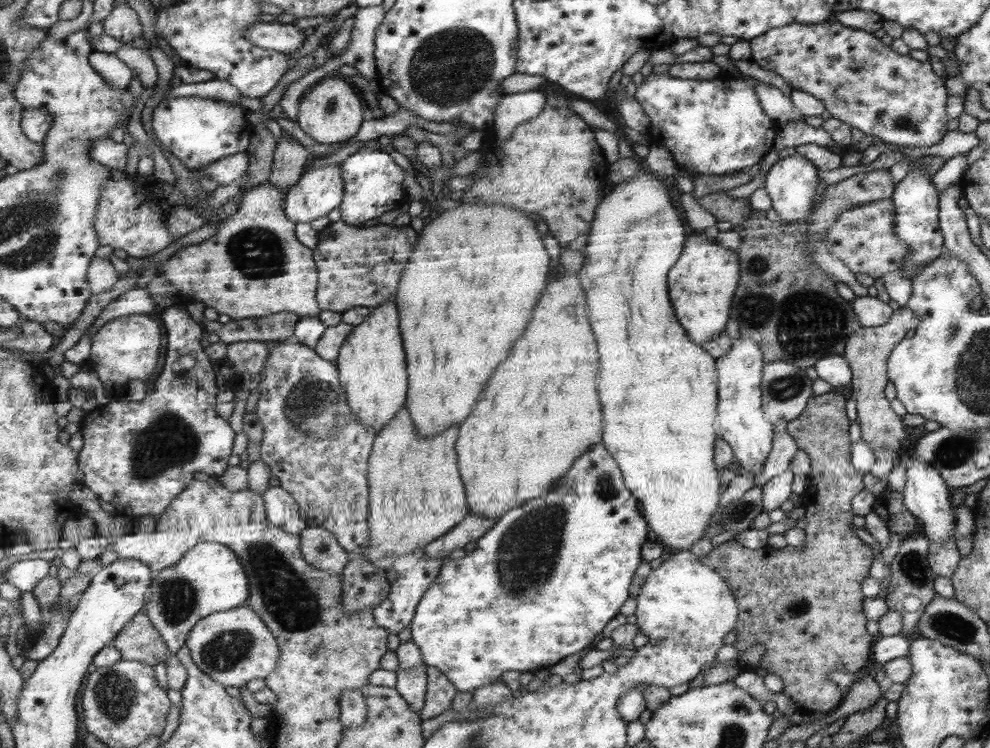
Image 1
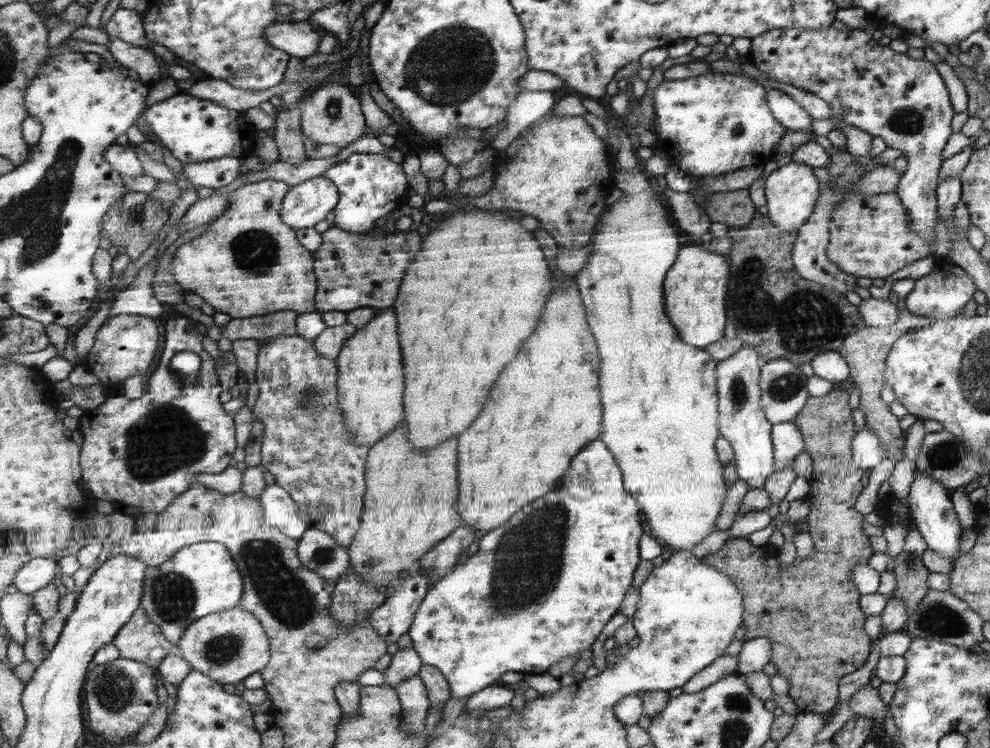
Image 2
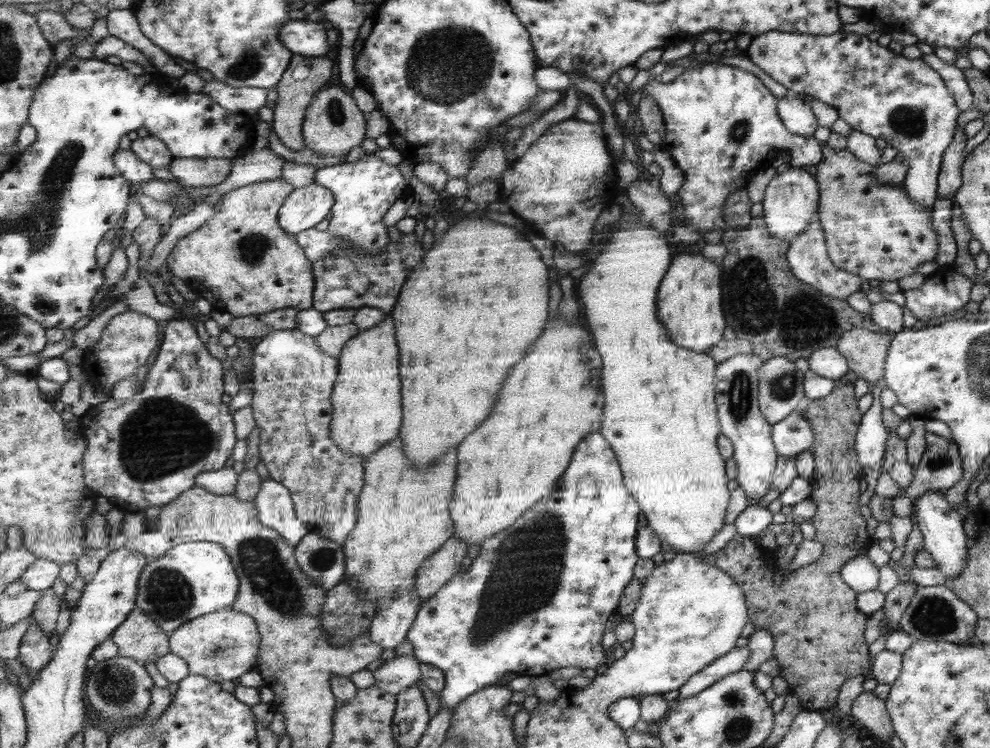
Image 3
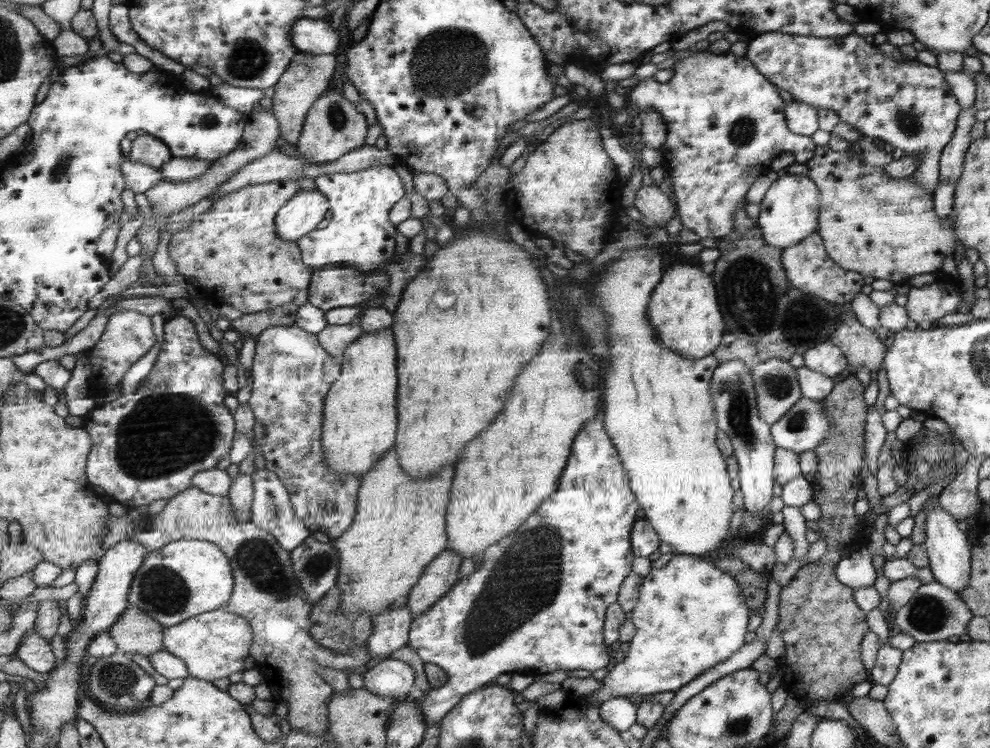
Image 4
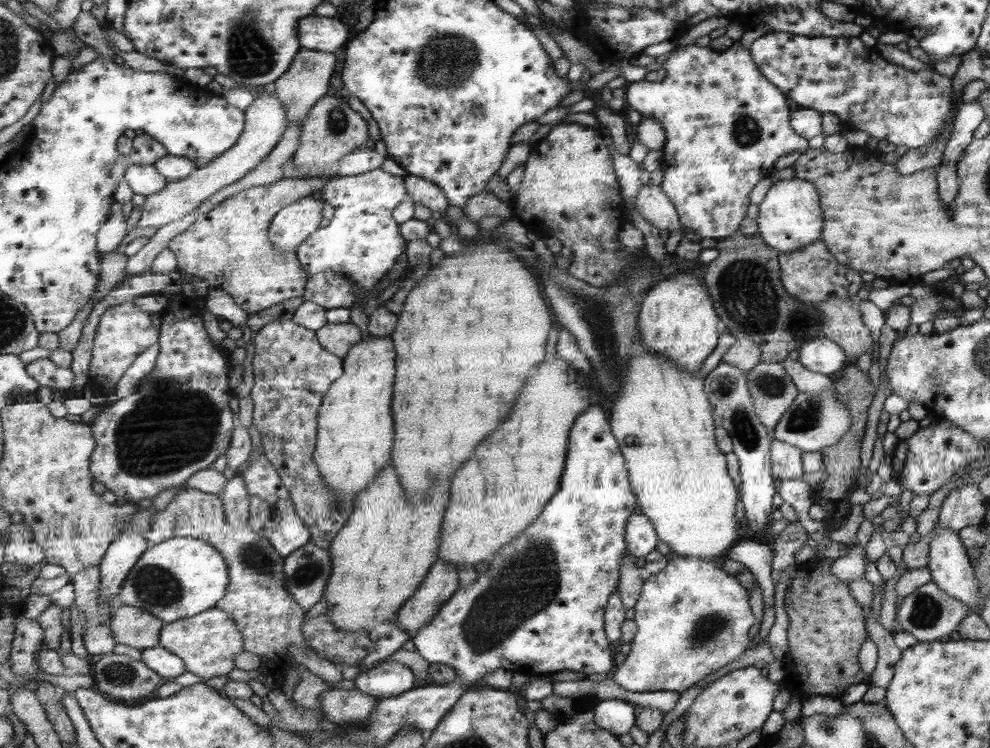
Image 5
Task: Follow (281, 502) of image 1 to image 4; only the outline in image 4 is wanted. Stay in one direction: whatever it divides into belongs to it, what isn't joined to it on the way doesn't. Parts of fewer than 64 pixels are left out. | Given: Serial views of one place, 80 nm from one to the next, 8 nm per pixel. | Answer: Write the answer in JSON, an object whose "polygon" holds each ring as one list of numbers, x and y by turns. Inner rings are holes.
{"polygon":[[266,466,257,469,253,474,255,487,254,501,252,504,252,522,259,528,270,532,279,544,291,552,301,546,311,536,310,528,297,516,294,504,291,500,291,493,286,484,279,478,279,475,268,469]]}

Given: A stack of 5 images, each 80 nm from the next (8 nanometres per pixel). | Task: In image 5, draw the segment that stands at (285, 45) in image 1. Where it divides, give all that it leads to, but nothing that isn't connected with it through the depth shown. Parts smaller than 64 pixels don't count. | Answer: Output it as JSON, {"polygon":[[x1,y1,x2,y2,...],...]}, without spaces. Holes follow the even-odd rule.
{"polygon":[[308,16,300,23,299,34,303,47,330,53,346,47,351,38,349,26,338,16]]}

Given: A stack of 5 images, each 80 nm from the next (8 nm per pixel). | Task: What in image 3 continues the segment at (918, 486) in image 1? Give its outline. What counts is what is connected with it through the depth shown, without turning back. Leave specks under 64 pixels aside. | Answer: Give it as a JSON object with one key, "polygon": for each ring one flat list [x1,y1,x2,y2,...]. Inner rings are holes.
{"polygon":[[937,489,926,490,913,500,912,514,914,524,917,524,922,534,922,548,933,559,937,571,947,580,957,576,967,565,967,546,965,534,961,528,961,520,955,510,949,508,949,501]]}

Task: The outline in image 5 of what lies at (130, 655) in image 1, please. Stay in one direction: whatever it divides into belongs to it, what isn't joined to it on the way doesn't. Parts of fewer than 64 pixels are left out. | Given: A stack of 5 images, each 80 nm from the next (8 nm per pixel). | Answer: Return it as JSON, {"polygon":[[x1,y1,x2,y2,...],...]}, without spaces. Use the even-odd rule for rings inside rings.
{"polygon":[[123,604,118,605,110,621,118,643,141,651,161,645,160,638,165,625,164,620,143,608]]}

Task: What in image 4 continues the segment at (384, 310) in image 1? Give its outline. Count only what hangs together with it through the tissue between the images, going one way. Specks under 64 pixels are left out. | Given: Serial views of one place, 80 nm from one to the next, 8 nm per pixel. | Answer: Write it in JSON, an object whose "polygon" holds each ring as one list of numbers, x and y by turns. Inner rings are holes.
{"polygon":[[391,328,366,333,343,355,342,375,333,383,324,408,324,462,333,472,366,477,368,470,393,446,397,428,397,350]]}

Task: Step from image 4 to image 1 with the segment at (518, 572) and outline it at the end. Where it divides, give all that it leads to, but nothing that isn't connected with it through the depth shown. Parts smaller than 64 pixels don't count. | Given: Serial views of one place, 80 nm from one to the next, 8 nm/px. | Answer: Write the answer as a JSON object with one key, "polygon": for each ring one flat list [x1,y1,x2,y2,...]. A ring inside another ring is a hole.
{"polygon":[[599,442,585,454,575,459,570,470,562,475,557,482,559,484,555,484,555,488,549,492,549,496,547,498,543,496,543,502,541,502,541,498,535,498,535,500,531,500,531,502,527,502,519,508,507,511,495,520,490,529,476,540,476,547,466,553,463,558,460,560,445,560,437,578,418,602,414,618,411,619,408,626,411,635,410,640,420,650,422,663,426,666,435,667,441,674,444,674,458,693,472,693,477,691,478,688,499,681,501,674,507,672,507,670,534,673,535,671,549,669,553,664,557,664,561,658,583,650,583,646,587,646,599,634,599,630,603,630,603,626,613,618,613,614,617,614,617,610,621,610,622,604,630,596,628,593,629,586,631,586,634,572,641,562,639,560,639,548,647,538,648,524,645,524,645,520,639,512,637,500,634,496,631,496,629,489,624,487,622,474,615,459]]}

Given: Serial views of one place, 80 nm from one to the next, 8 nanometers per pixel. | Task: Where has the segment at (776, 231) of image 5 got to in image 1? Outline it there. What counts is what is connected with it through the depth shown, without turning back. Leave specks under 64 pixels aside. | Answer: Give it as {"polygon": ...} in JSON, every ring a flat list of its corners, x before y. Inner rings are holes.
{"polygon":[[796,152,772,164,765,175,763,188,771,199,773,210,781,221,798,222,806,218,810,211,817,184,817,168,805,156,799,156]]}

